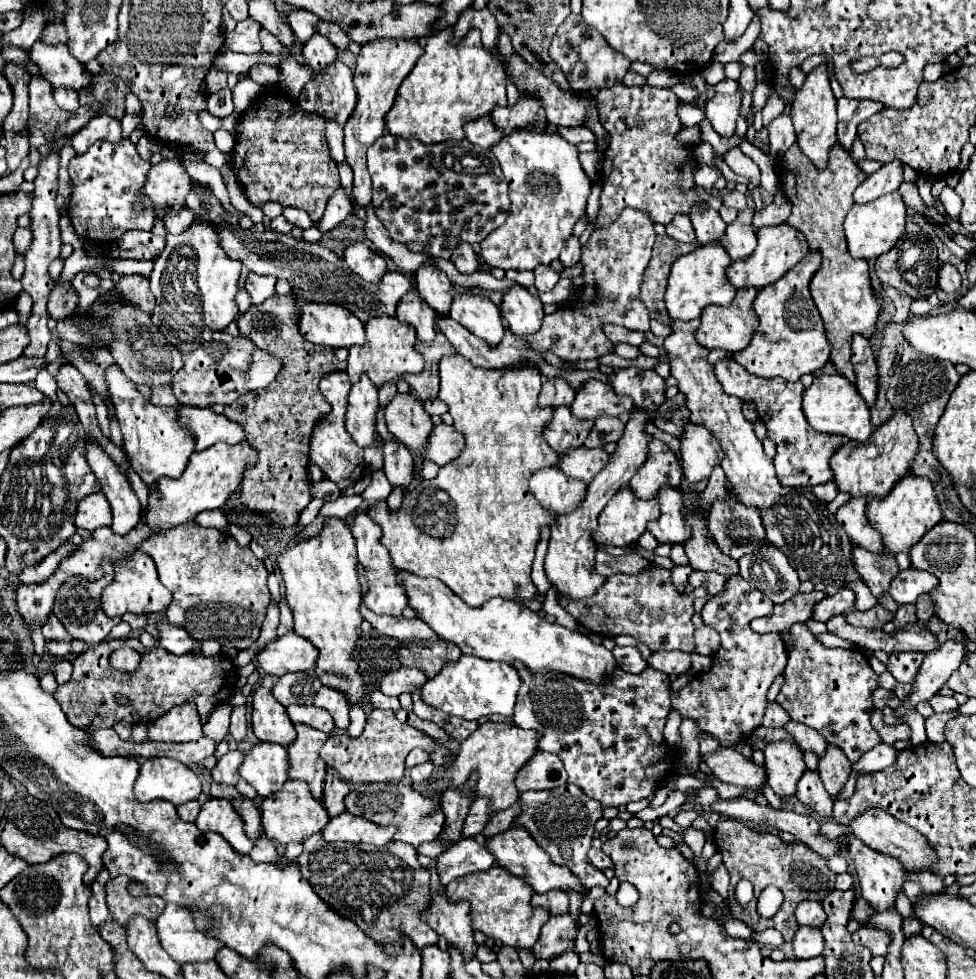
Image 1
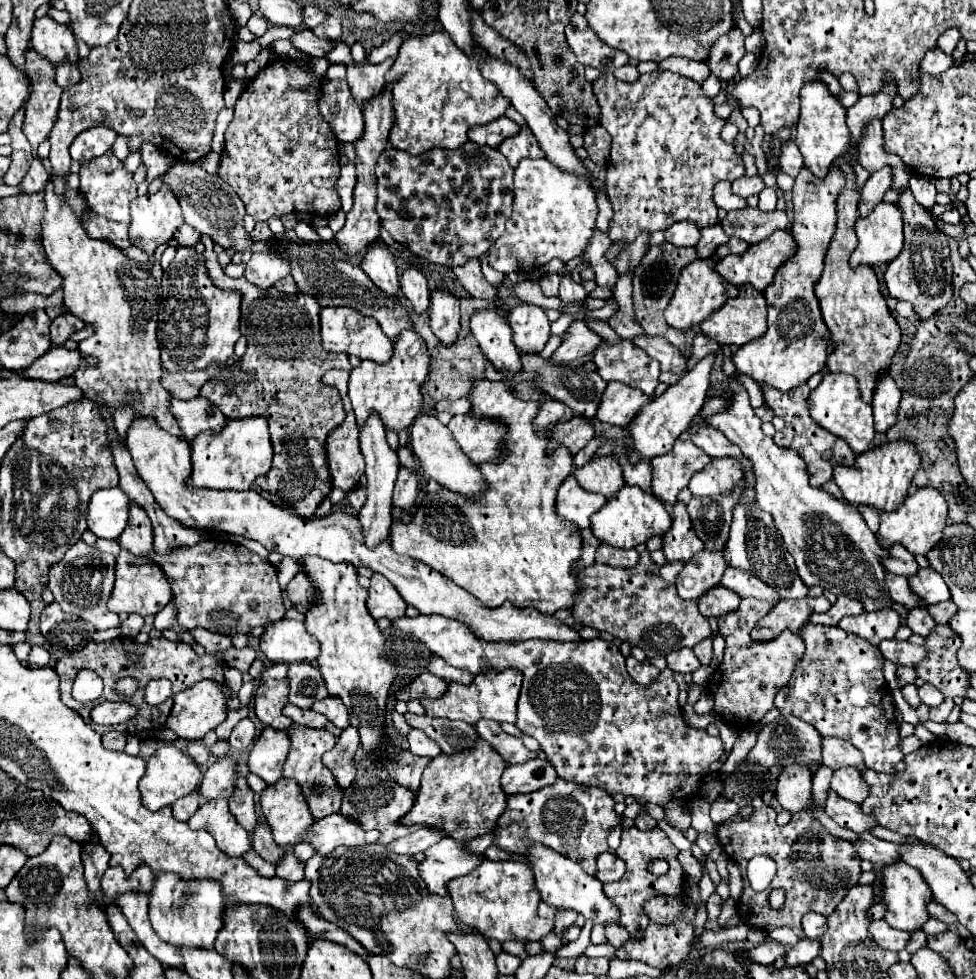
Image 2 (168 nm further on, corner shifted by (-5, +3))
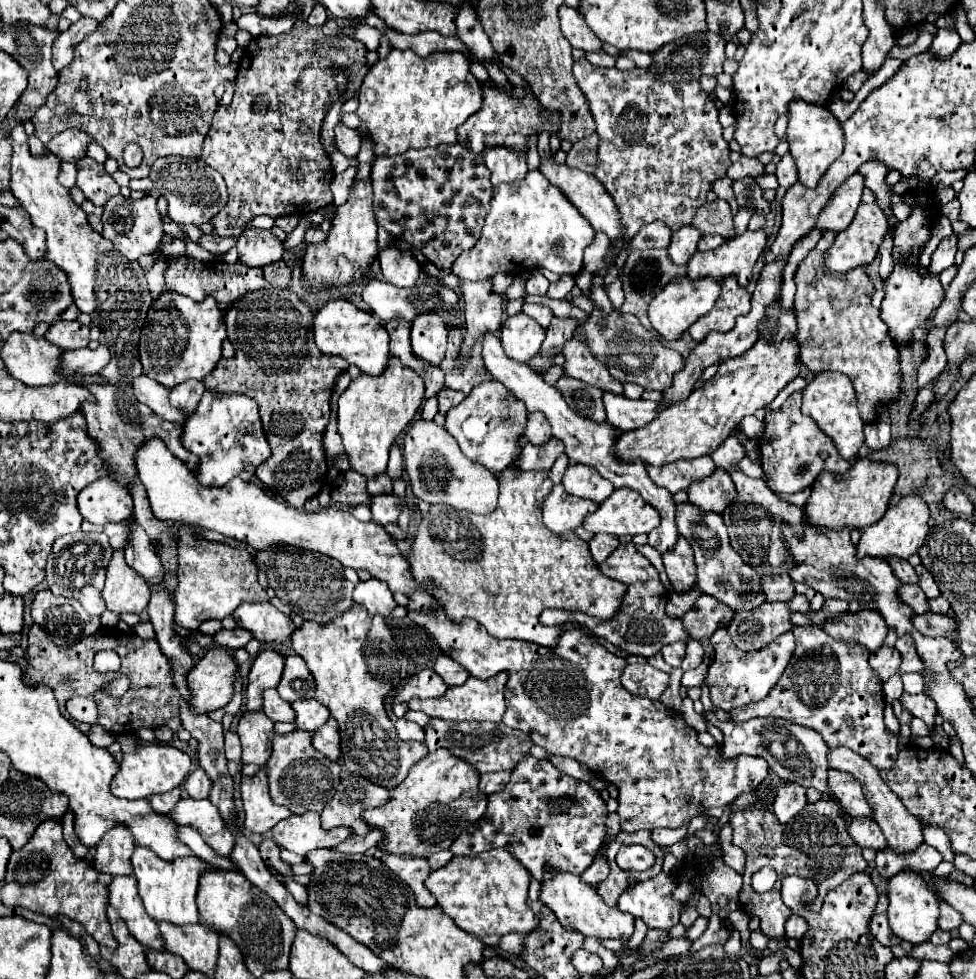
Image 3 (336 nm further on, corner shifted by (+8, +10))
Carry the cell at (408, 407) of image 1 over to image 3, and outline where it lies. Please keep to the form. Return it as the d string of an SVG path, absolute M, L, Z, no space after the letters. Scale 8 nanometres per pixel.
M420 419L410 425L410 429L404 437L402 455L404 455L404 473L408 475L410 491L414 497L418 497L430 505L448 505L452 509L470 511L470 513L478 513L478 515L488 515L496 509L496 505L498 505L498 477L494 473L490 473L486 467L470 461L460 451L456 439L444 427L438 427L434 421Z

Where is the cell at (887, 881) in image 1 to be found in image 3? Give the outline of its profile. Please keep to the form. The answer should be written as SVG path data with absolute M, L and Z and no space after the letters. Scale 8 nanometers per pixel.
M898 873L896 877L892 877L888 881L888 899L890 899L888 921L890 921L892 931L900 939L912 945L920 945L920 943L926 943L932 937L932 933L938 929L940 901L916 873Z

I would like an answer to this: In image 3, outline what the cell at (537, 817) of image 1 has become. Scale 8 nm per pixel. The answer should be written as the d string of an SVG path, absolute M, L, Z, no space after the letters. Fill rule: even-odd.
M526 757L526 761L514 769L506 789L488 795L488 811L482 821L470 825L470 829L454 841L450 851L452 855L466 857L496 847L508 849L538 883L542 883L544 867L552 869L552 873L582 875L592 865L606 835L606 813L606 803L588 783L562 773L550 761ZM554 797L578 797L578 805L564 815L550 813L550 801Z

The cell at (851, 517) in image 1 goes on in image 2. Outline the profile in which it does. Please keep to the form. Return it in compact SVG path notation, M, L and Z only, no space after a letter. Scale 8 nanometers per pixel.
M893 544L891 548L887 548L887 556L881 558L881 564L893 572L893 574L903 574L903 576L911 576L919 570L919 564L915 562L915 556L911 556L911 552L907 552L901 544Z

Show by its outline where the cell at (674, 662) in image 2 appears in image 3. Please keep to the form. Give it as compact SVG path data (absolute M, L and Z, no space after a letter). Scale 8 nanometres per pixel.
M676 641L662 649L662 657L670 667L680 667L684 653L686 653L686 641Z

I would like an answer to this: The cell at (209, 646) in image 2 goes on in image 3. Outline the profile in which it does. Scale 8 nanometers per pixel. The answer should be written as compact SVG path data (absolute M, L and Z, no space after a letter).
M236 627L236 629L232 629L232 631L224 631L224 629L218 631L218 633L214 635L214 639L216 639L218 645L234 651L234 649L238 649L238 647L244 647L250 639L254 639L254 635L252 635L250 631L246 631L246 629Z

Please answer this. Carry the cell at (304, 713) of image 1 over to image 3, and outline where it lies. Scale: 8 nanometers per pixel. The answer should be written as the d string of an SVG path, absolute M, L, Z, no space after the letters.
M266 689L264 693L264 705L262 711L272 719L272 721L294 721L294 711L288 701L284 701L276 689Z

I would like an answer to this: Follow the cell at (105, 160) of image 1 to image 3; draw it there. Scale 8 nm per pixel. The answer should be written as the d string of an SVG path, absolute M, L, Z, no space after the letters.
M84 157L82 161L78 161L76 167L78 167L76 185L82 189L86 199L92 201L94 205L104 207L110 197L120 193L118 183L104 171L104 167L100 163L92 161L90 157Z

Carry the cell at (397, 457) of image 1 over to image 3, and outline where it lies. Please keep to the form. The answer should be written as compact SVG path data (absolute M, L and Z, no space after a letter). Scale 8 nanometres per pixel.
M374 495L372 497L372 521L378 525L396 523L402 511L402 501L394 495Z

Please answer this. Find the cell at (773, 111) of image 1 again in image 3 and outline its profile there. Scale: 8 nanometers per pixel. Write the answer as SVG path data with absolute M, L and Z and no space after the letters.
M702 235L698 241L698 251L712 251L720 247L726 239L722 235Z

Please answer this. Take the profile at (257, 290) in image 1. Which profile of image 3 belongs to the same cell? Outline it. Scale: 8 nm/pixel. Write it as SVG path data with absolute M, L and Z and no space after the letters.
M248 227L236 243L240 253L240 263L250 267L264 267L274 261L280 261L284 255L282 243L270 229L254 229Z

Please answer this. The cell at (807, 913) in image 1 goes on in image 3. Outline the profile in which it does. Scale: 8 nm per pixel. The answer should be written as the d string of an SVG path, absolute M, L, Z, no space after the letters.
M790 915L786 921L786 937L788 939L800 939L806 933L806 921L798 915Z

